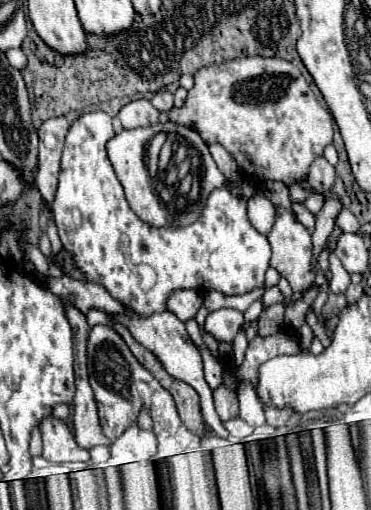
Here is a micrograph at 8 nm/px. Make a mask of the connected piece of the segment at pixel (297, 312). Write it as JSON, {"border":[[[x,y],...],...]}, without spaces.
{"border":[[[316,288],[310,290],[310,292],[306,292],[304,300],[300,300],[300,302],[296,302],[294,306],[288,306],[288,308],[286,308],[286,314],[284,314],[284,322],[286,322],[286,326],[298,330],[298,328],[304,324],[304,312],[310,308],[314,294],[316,294]]]}

